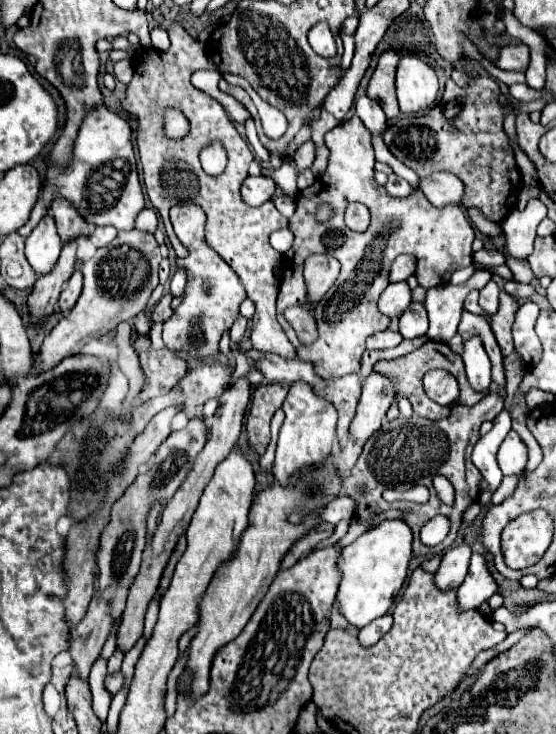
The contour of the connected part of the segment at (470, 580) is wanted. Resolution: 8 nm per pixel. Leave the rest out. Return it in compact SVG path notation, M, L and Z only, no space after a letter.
M474 553L470 559L470 571L468 571L464 583L458 587L460 607L478 609L496 591L498 591L498 583L488 569L486 557L480 553Z

